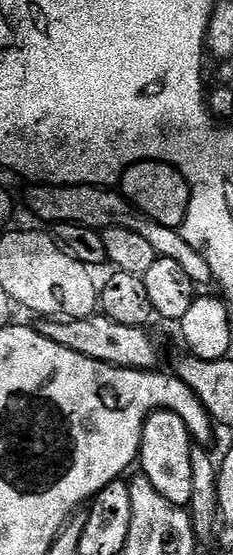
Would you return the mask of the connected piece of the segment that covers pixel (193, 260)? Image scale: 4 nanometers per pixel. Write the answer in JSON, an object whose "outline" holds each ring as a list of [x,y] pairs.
{"outline":[[[82,184],[80,187],[66,187],[63,185],[32,185],[28,191],[28,207],[44,223],[55,225],[58,223],[77,223],[86,225],[86,229],[104,232],[108,227],[134,229],[141,237],[146,237],[148,244],[156,250],[159,257],[170,257],[170,261],[178,261],[182,269],[190,276],[190,281],[197,285],[213,282],[210,269],[202,253],[198,253],[184,239],[183,234],[175,227],[158,225],[149,215],[143,215],[132,202],[124,198],[119,190],[111,186],[91,187]]]}

